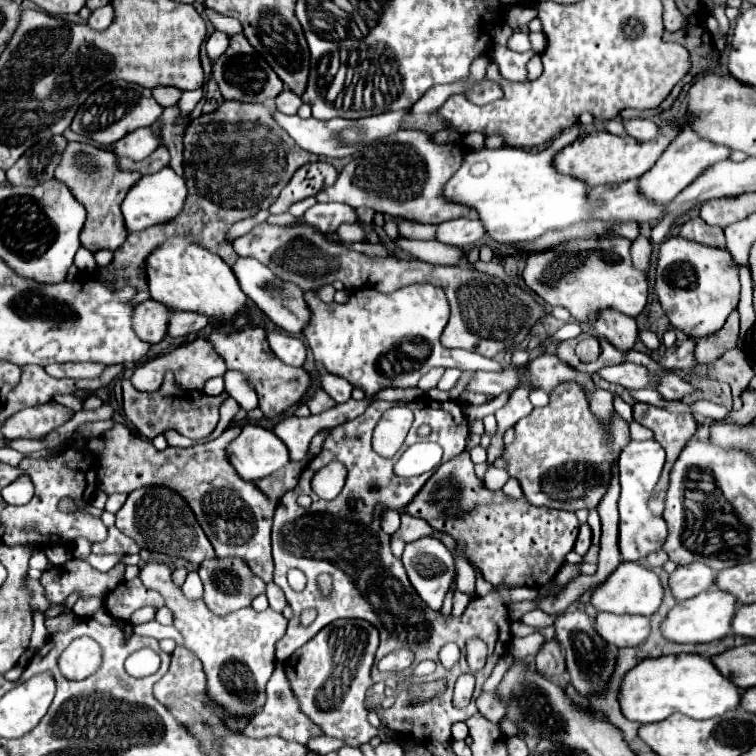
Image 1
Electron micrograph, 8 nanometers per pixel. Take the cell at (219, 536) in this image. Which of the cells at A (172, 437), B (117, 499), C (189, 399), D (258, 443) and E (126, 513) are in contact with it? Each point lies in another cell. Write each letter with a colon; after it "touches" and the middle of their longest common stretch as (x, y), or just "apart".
A: touches (180, 447)
B: touches (118, 492)
C: touches (140, 435)
D: touches (230, 461)
E: touches (187, 503)

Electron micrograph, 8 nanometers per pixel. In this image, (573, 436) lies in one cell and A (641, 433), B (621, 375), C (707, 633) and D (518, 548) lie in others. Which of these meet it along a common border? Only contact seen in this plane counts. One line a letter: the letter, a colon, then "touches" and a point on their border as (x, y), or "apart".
A: touches (629, 431)
B: apart
C: apart
D: touches (546, 506)

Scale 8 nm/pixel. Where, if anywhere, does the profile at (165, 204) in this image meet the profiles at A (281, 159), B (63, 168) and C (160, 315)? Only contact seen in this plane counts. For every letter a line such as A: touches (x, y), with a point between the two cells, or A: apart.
A: touches (172, 219)
B: touches (121, 204)
C: apart

